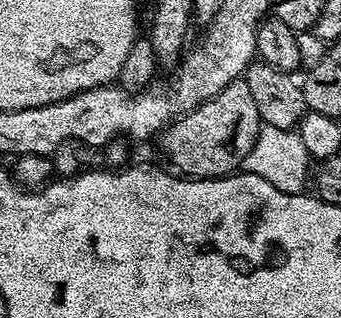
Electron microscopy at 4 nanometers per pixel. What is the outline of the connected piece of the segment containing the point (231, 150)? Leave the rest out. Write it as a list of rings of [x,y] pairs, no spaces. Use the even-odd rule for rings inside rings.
[[[244,79],[232,80],[227,87],[219,90],[219,94],[215,94],[209,100],[205,100],[198,108],[178,115],[160,133],[161,152],[174,164],[172,167],[186,177],[216,178],[219,176],[228,176],[236,173],[242,167],[247,154],[250,154],[252,147],[255,146],[256,138],[262,125],[259,110],[256,109],[255,101],[251,98],[251,92],[248,86],[245,85]]]

